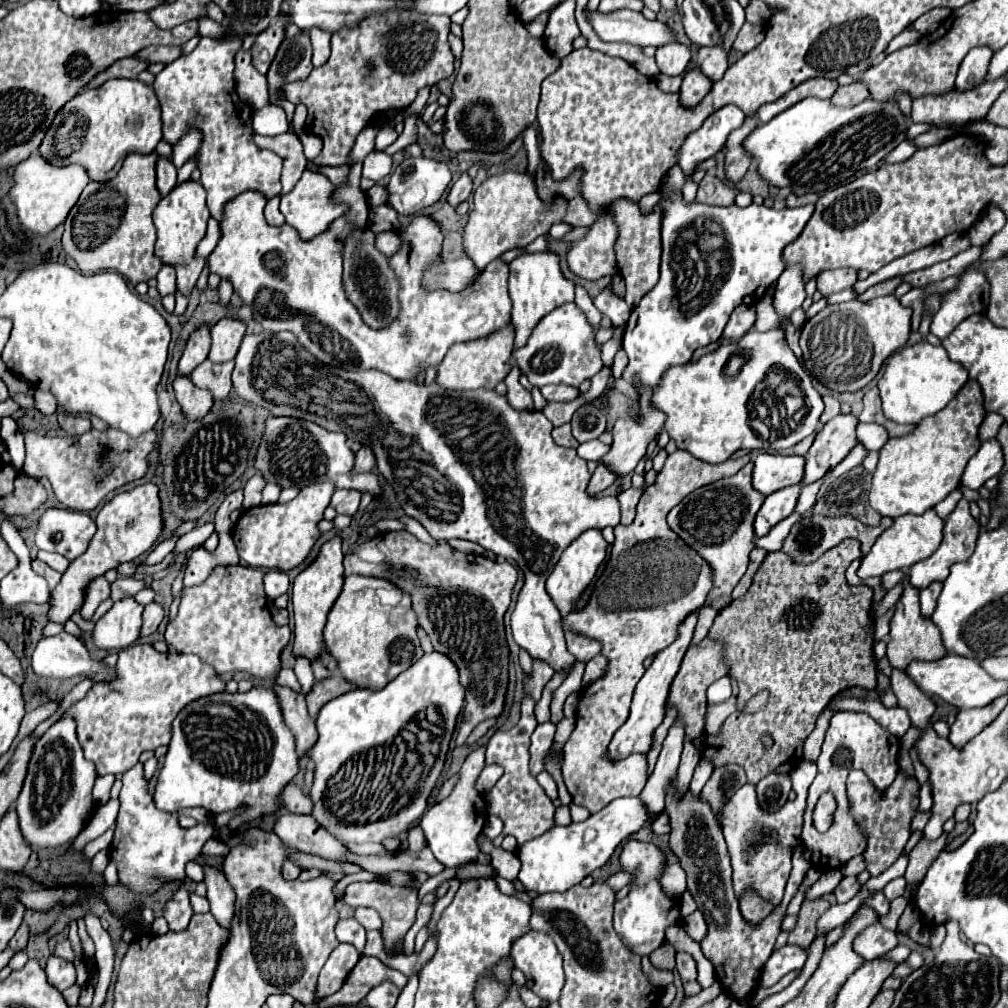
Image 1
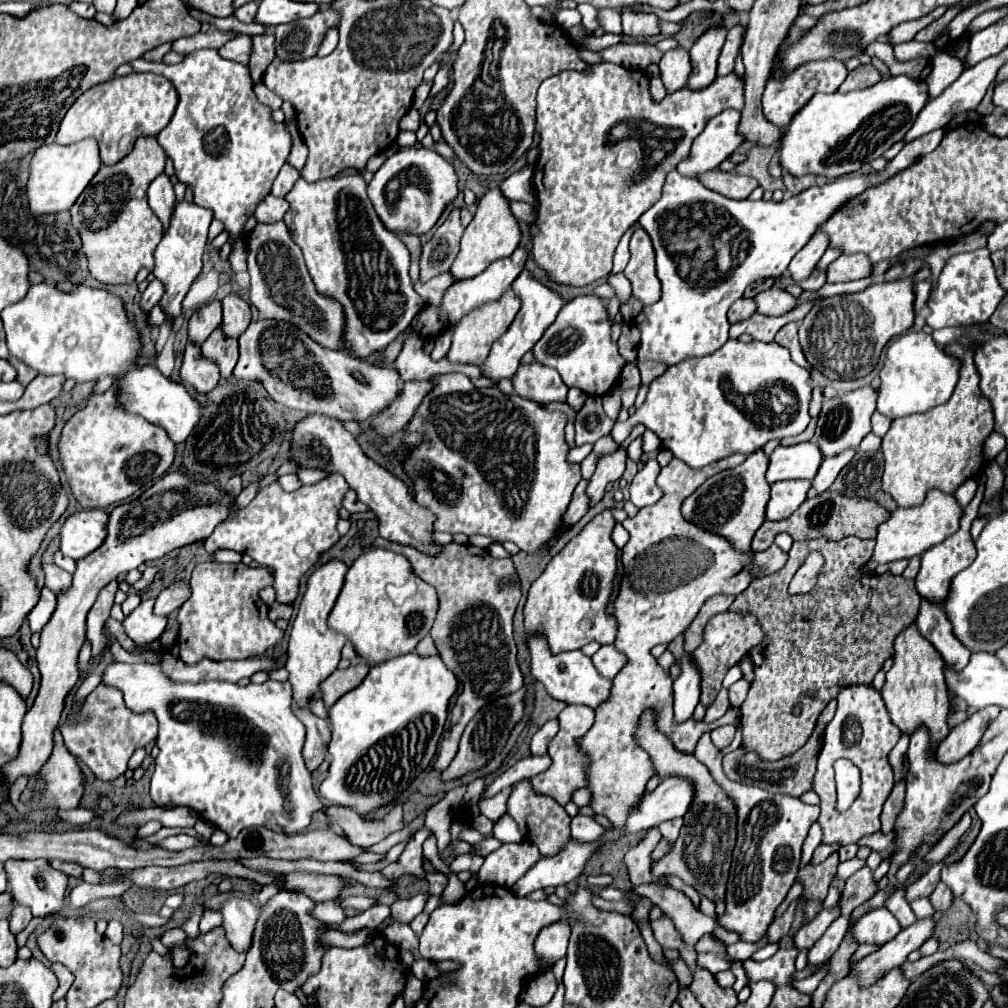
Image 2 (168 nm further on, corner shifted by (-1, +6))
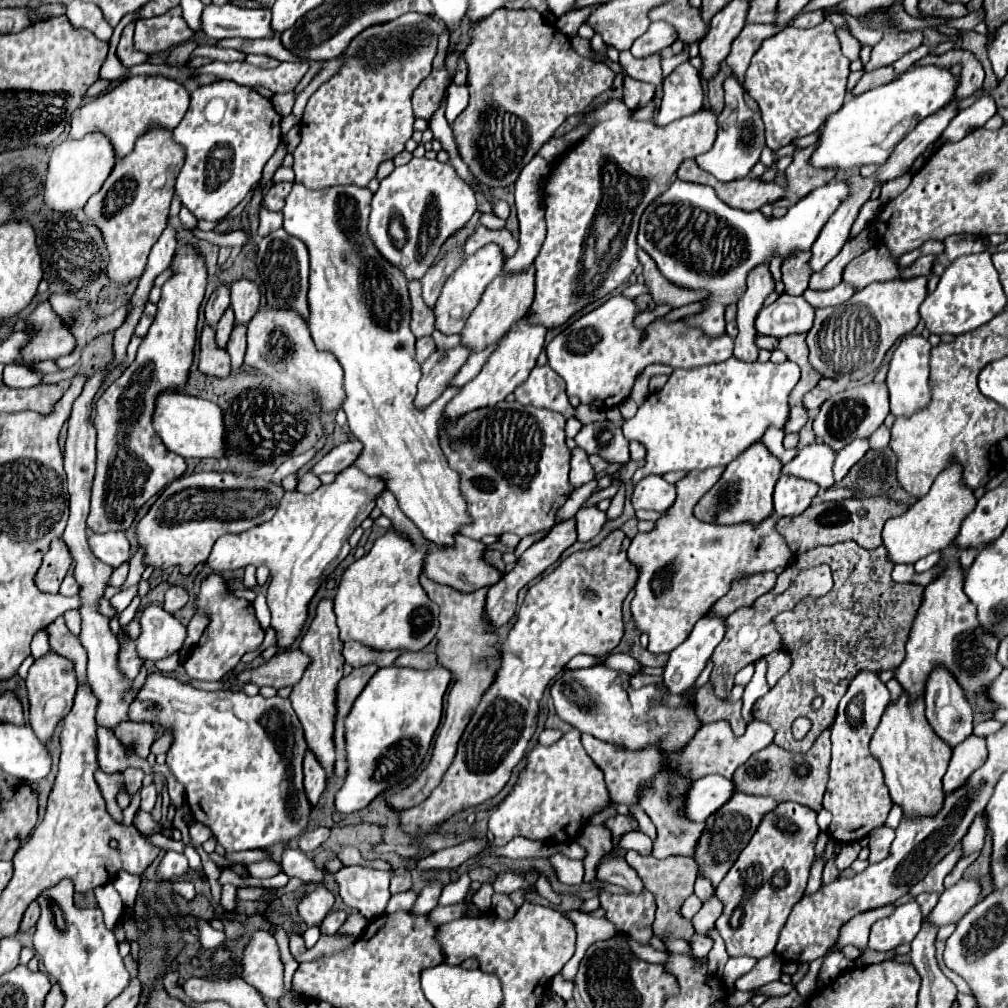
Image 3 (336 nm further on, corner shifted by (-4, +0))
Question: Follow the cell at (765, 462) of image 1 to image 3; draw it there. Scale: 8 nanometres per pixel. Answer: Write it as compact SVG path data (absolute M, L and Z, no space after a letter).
M822 443L806 445L804 449L798 451L798 455L790 463L782 467L782 475L800 477L828 489L834 485L834 477L832 477L834 457L836 453L828 445Z

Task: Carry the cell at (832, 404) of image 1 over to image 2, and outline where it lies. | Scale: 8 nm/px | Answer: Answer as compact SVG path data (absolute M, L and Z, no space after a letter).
M811 385L811 401L809 401L809 415L817 417L821 411L821 403L823 403L823 393L817 385Z

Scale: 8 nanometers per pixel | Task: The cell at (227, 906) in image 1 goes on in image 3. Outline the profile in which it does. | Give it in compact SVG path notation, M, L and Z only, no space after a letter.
M254 929L246 937L242 951L242 979L254 985L264 997L280 999L284 995L282 985L284 963L270 931Z

